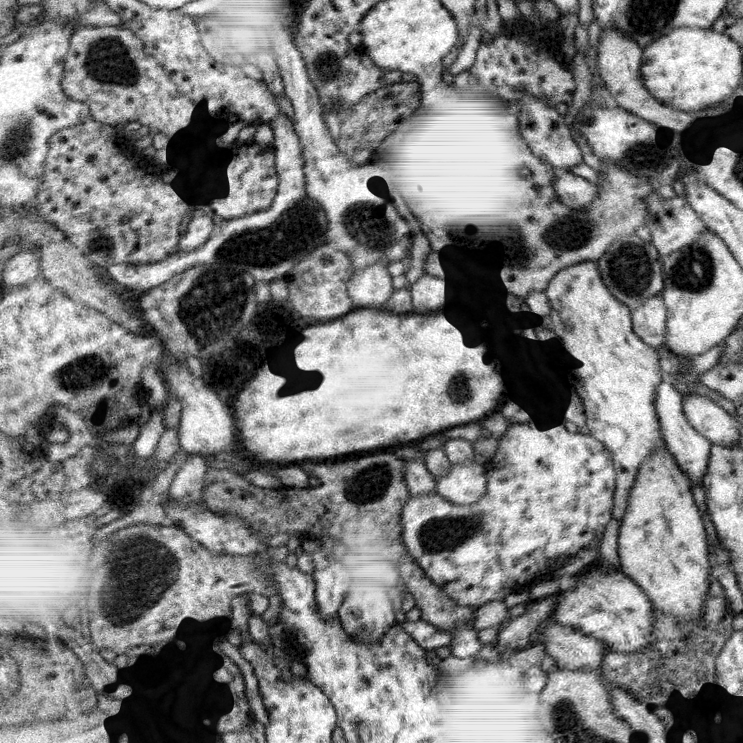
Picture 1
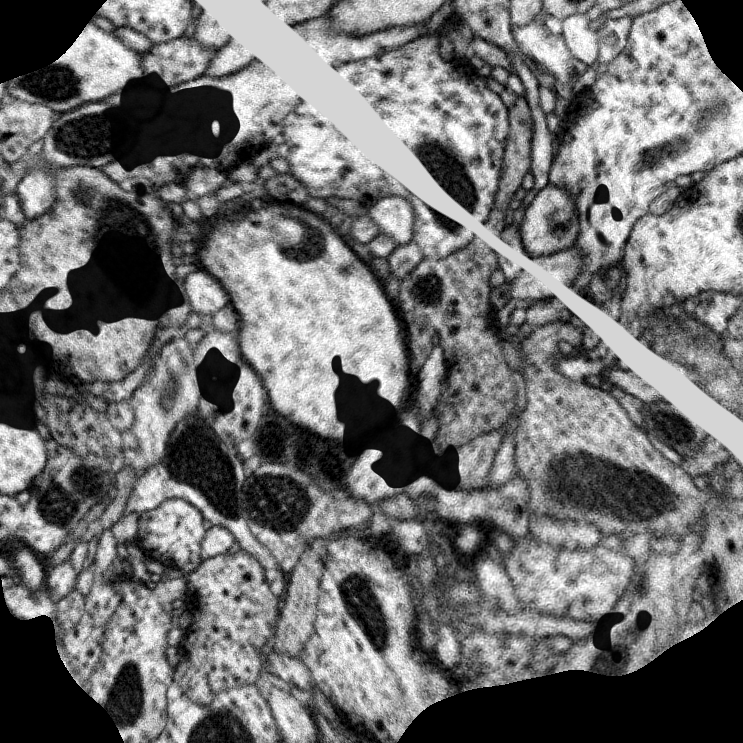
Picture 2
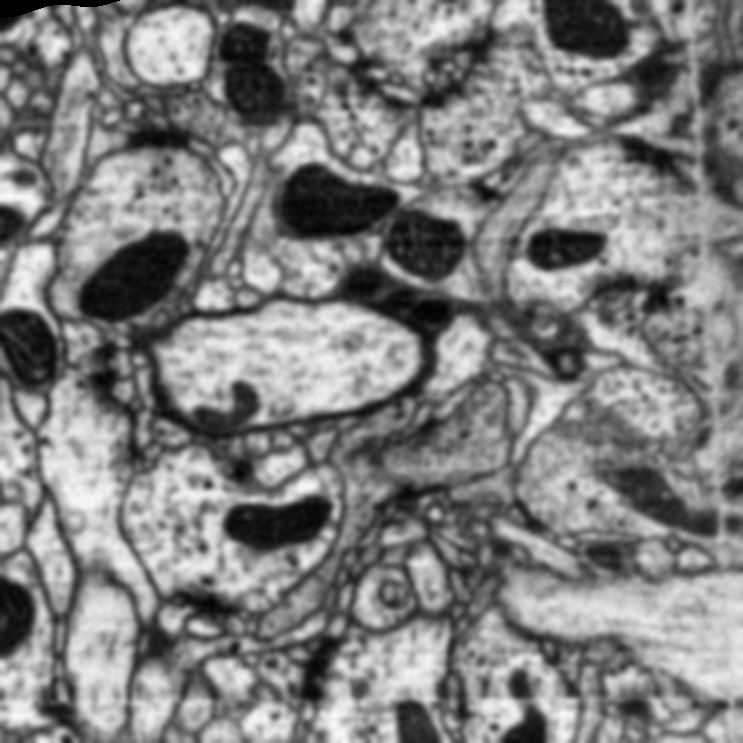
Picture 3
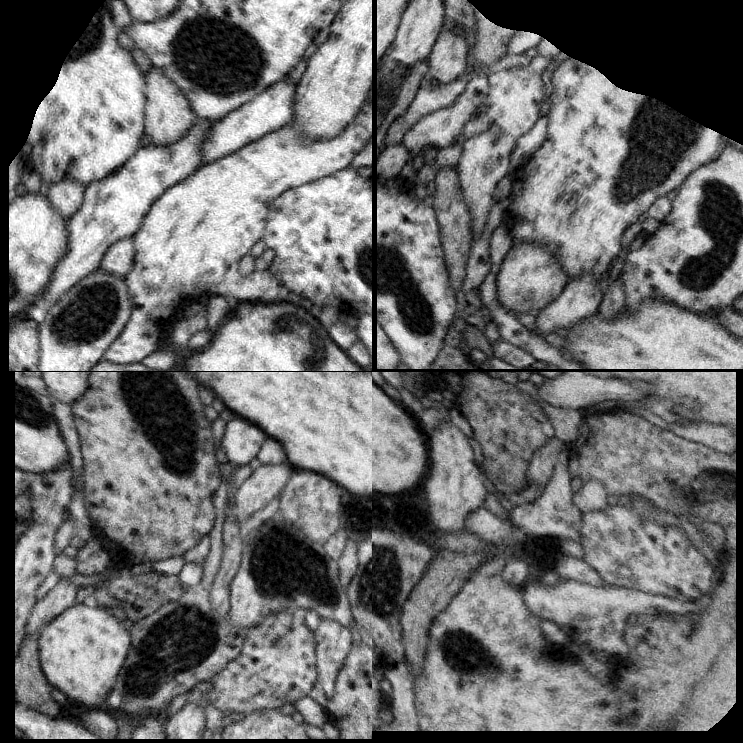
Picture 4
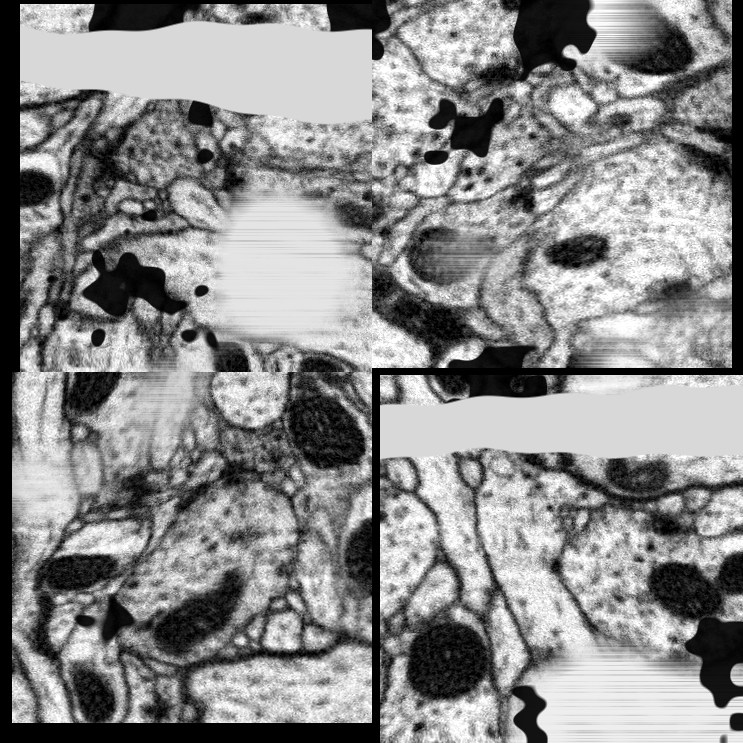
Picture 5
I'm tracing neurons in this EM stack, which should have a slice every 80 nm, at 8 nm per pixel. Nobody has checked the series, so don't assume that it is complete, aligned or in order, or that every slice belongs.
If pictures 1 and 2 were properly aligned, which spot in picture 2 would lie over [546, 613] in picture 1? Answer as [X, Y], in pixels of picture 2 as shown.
[498, 49]

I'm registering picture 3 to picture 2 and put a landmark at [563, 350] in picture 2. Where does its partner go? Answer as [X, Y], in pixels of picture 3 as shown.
[492, 526]

